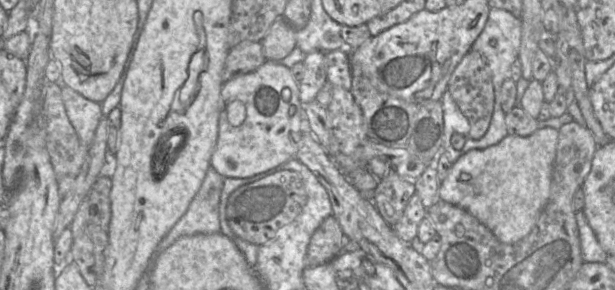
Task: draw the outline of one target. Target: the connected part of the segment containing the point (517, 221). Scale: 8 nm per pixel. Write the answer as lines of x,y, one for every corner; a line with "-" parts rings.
542,127
529,136
507,135
495,145
469,150
440,182
440,200
468,211
502,243
521,240
532,231
549,200
558,135
554,127

